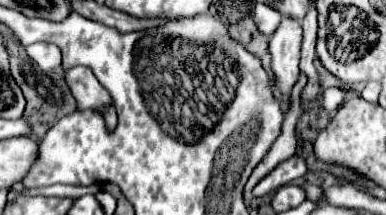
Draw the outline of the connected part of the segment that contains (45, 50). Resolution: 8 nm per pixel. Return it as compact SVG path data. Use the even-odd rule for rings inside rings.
M37 42L27 46L27 54L33 58L34 64L39 64L43 72L48 72L61 66L61 50L49 42Z

